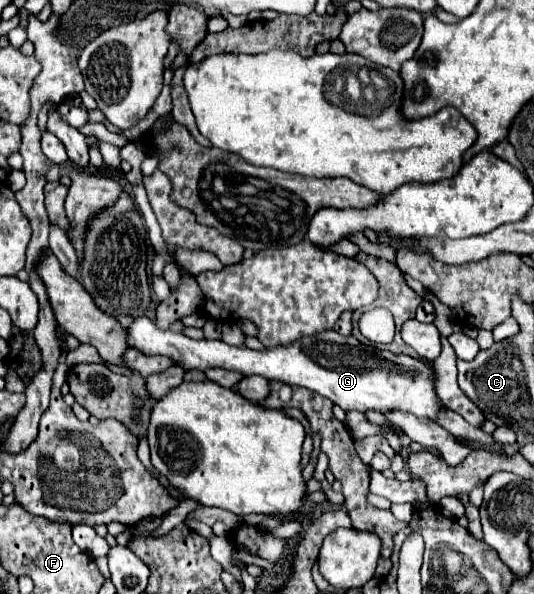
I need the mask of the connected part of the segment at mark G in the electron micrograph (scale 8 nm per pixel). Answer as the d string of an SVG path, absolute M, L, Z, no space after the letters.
M138 317L128 329L128 347L152 357L170 357L184 369L208 371L220 367L226 371L236 371L244 377L260 375L268 381L306 387L322 397L328 397L344 411L364 413L374 409L384 415L398 409L428 421L436 421L440 411L446 411L436 395L436 371L432 363L376 349L374 345L364 345L356 337L344 337L336 331L322 331L314 337L304 337L290 347L254 351L248 347L232 347L224 341L194 341L182 333L156 327L156 323L148 317Z

